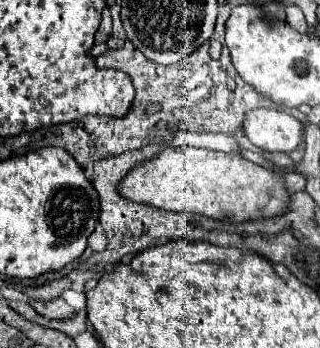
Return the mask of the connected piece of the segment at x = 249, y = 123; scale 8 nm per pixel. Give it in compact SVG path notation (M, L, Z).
M252 109L242 123L246 137L262 151L290 153L302 141L302 123L274 109Z

